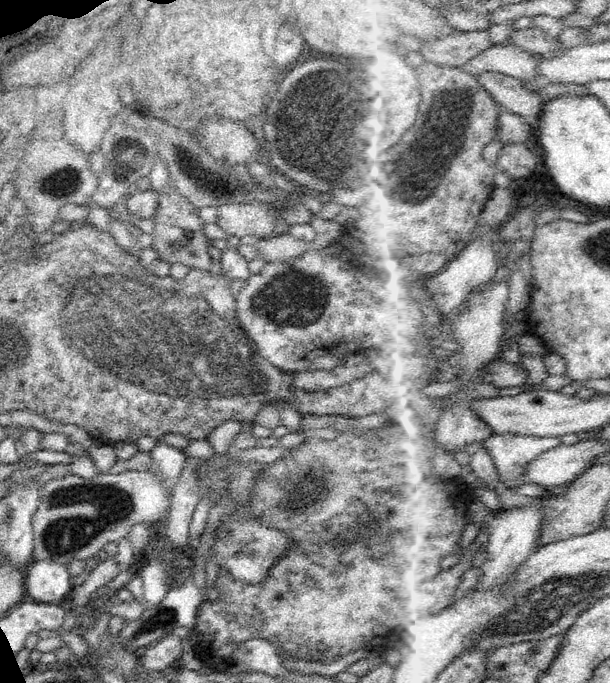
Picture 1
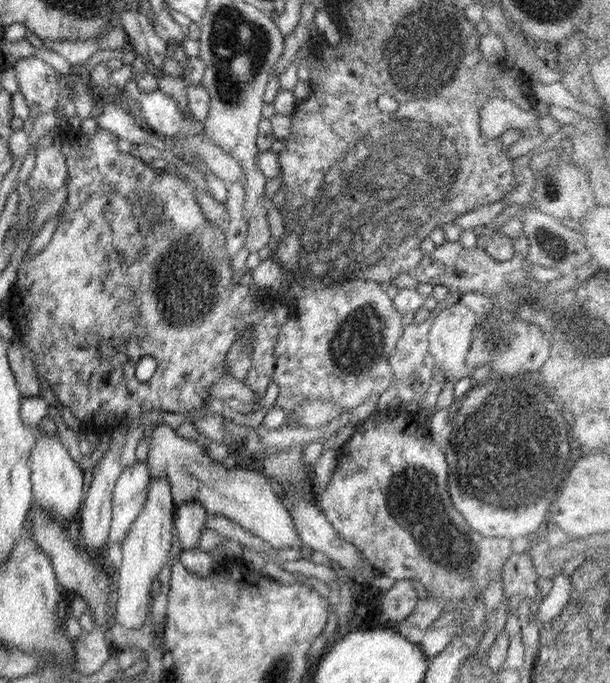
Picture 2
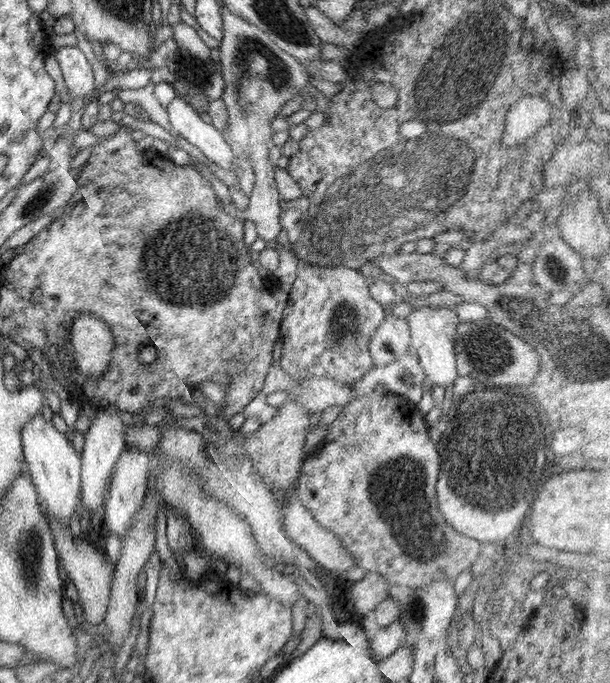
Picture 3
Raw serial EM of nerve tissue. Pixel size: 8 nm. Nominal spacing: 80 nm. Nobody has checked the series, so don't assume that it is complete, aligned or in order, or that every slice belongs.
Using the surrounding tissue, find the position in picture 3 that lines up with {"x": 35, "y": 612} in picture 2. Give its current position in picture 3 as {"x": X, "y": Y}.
{"x": 34, "y": 597}

